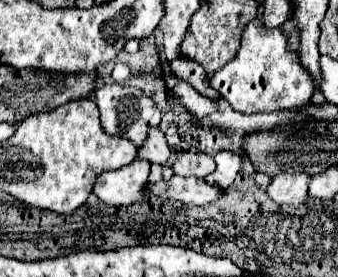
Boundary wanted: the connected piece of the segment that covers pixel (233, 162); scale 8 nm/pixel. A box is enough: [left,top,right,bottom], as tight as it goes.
[204,152,242,190]

